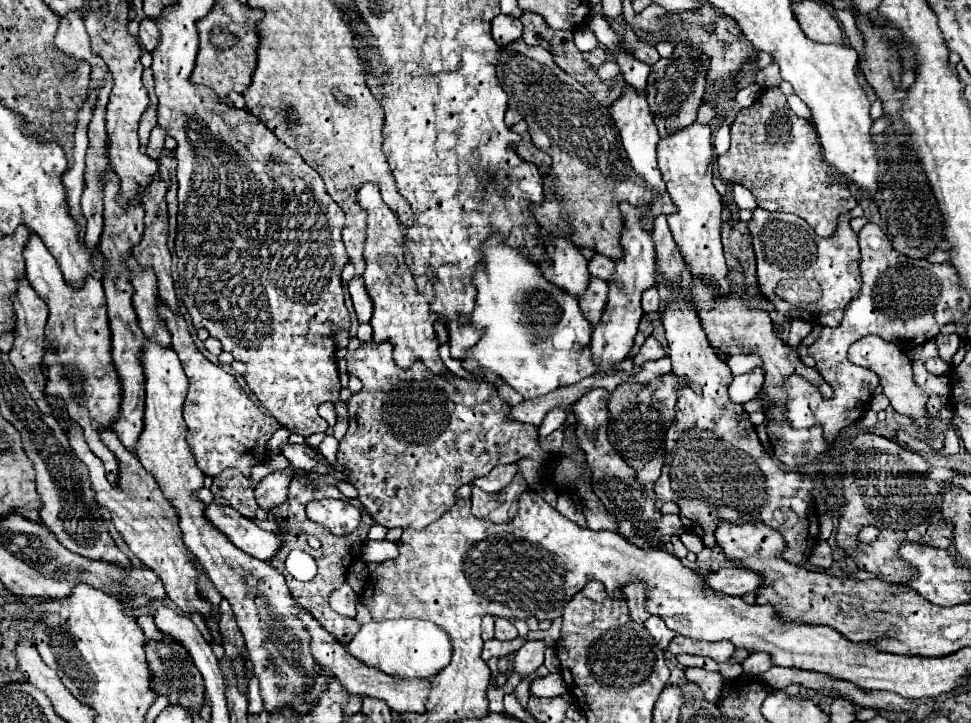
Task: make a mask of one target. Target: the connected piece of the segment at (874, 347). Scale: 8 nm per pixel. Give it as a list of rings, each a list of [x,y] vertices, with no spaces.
[[[867,336],[855,344],[851,344],[851,348],[848,350],[849,362],[857,364],[857,366],[863,366],[863,368],[869,368],[873,372],[877,372],[879,380],[881,380],[881,386],[883,386],[883,394],[889,398],[891,406],[895,412],[903,414],[903,416],[909,416],[913,418],[915,426],[919,428],[919,432],[923,432],[925,436],[933,434],[933,432],[927,432],[931,430],[931,416],[927,414],[927,394],[913,382],[913,372],[911,372],[911,360],[907,358],[907,354],[903,354],[895,344],[891,342],[885,342],[883,338],[879,336]]]

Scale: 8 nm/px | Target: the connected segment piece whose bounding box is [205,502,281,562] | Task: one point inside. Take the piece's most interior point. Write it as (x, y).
(246, 535)

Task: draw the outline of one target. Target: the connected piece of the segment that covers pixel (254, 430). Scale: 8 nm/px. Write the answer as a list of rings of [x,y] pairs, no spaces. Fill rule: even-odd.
[[[159,302],[159,316],[167,322],[171,332],[173,350],[177,352],[183,370],[189,378],[189,392],[183,406],[183,418],[187,424],[187,444],[191,448],[197,466],[205,476],[215,478],[225,468],[237,468],[247,480],[251,480],[251,468],[265,462],[267,442],[281,428],[273,416],[267,416],[237,384],[235,376],[223,368],[211,364],[195,346],[183,316],[171,312],[163,302]]]

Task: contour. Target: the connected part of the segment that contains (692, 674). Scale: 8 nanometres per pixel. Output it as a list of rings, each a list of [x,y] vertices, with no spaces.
[[[687,668],[685,676],[689,682],[695,682],[703,690],[707,700],[711,700],[711,702],[719,700],[721,690],[723,690],[723,676],[719,672],[707,672],[701,668]]]

